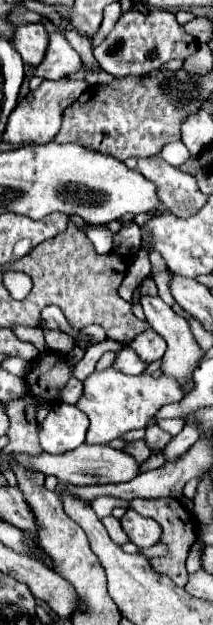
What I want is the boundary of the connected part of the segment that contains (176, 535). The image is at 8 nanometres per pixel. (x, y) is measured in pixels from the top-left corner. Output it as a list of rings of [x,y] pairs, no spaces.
[[[158,498],[158,500],[132,500],[132,508],[142,514],[142,516],[148,516],[152,520],[156,520],[160,526],[162,526],[162,538],[160,542],[164,542],[168,546],[168,554],[162,556],[162,558],[152,558],[150,564],[154,566],[154,570],[158,570],[160,574],[166,574],[174,580],[176,586],[186,586],[188,582],[188,574],[186,574],[186,558],[188,558],[188,552],[190,552],[190,544],[196,540],[196,520],[194,516],[184,510],[184,506],[174,500],[174,498]]]

